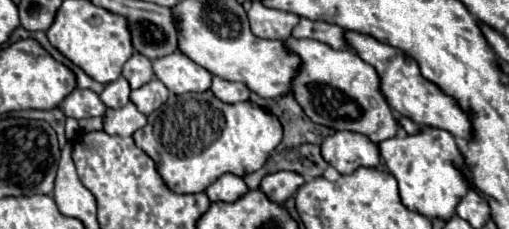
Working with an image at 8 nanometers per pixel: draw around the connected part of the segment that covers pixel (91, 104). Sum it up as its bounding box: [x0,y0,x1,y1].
[60,89,106,119]

